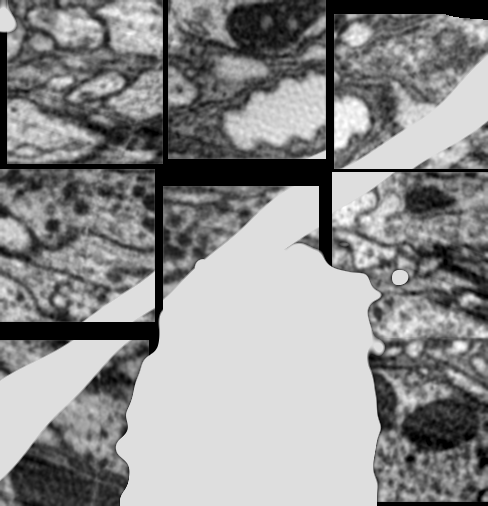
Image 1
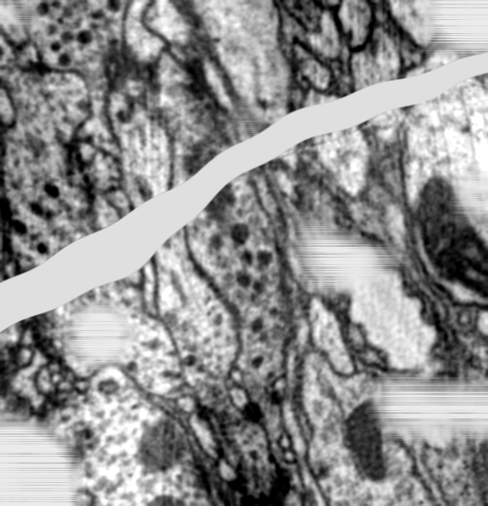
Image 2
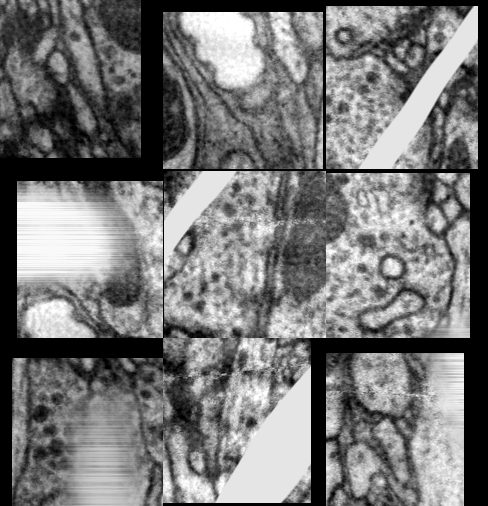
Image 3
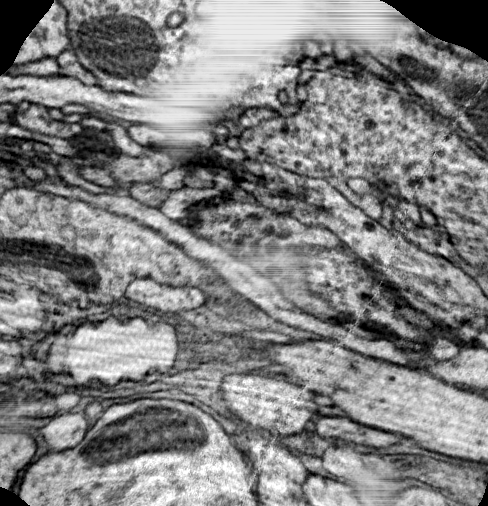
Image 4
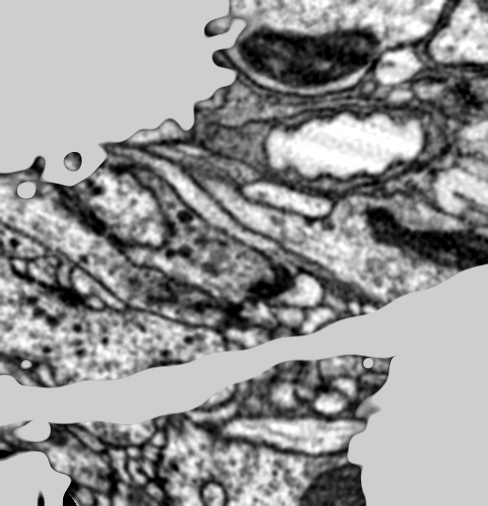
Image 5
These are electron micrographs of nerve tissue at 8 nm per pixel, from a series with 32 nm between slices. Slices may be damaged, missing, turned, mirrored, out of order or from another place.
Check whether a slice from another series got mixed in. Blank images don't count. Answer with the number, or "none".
none

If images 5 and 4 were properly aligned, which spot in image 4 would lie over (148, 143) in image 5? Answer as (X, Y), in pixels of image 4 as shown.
(306, 339)

